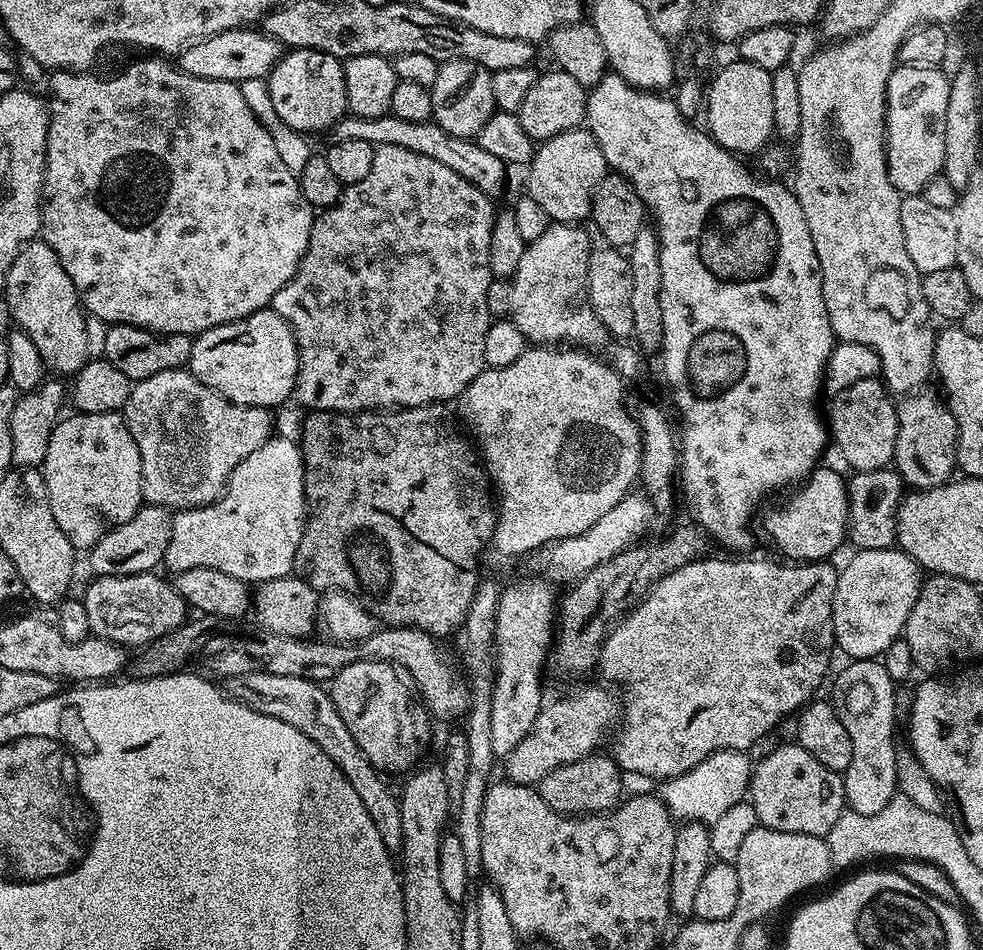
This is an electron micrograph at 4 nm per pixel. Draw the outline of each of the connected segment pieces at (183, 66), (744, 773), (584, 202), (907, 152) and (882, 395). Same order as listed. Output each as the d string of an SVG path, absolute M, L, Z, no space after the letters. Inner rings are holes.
M252 26L231 28L205 40L197 40L179 53L178 67L181 72L198 78L214 78L239 84L250 78L265 79L272 73L273 66L280 61L282 46L262 30Z
M715 752L710 758L698 762L694 770L667 781L666 803L675 819L715 826L740 799L747 797L752 782L753 757L743 752Z
M581 126L574 130L566 130L562 134L554 134L554 138L543 141L537 147L536 153L532 156L531 164L527 165L528 188L527 195L534 198L546 209L546 214L557 224L576 224L587 221L592 214L592 195L599 184L600 179L609 171L606 158L594 138L594 134L588 131L587 127Z
M898 66L890 74L886 110L886 147L890 182L902 194L920 194L935 176L941 175L946 150L946 105L950 103L949 73L940 68Z
M876 378L854 382L854 386L846 386L846 390L831 397L830 403L828 412L826 408L826 427L831 443L834 448L836 444L849 469L869 472L889 467L893 463L892 455L898 438L898 414L887 387Z

